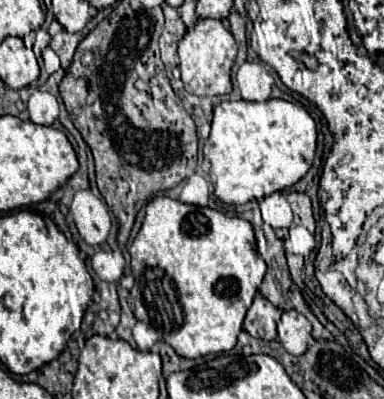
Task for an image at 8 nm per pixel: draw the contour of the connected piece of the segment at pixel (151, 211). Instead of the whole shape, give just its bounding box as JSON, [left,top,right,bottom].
[129,197,267,359]

